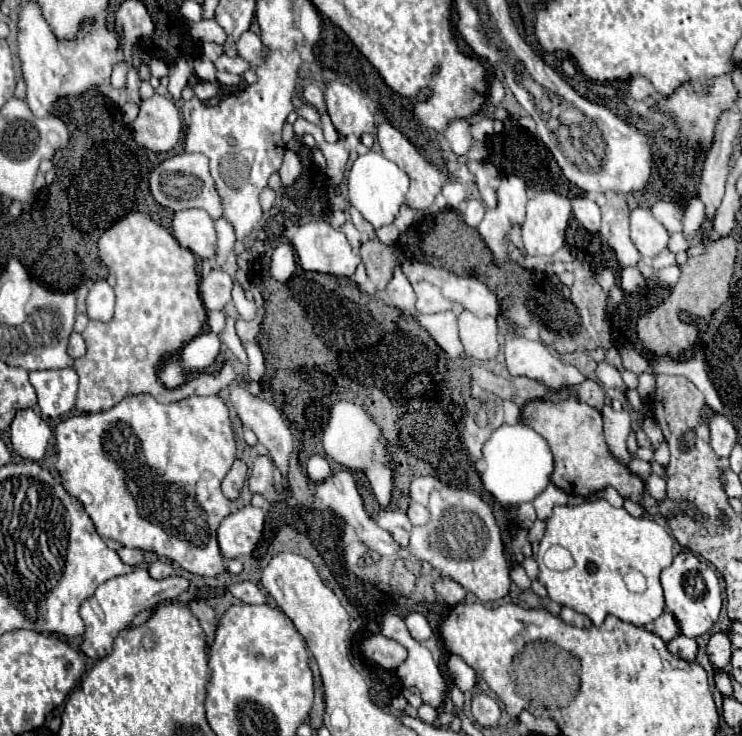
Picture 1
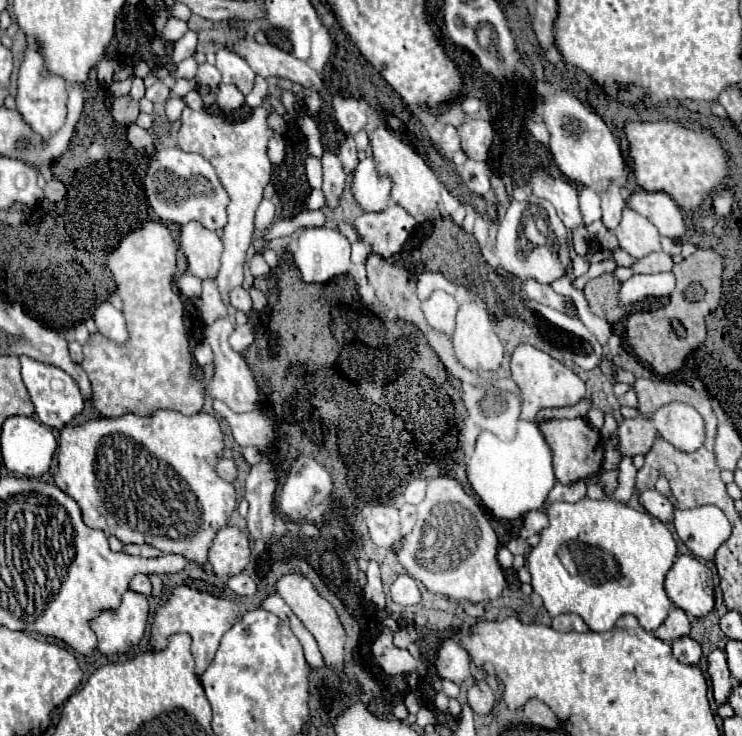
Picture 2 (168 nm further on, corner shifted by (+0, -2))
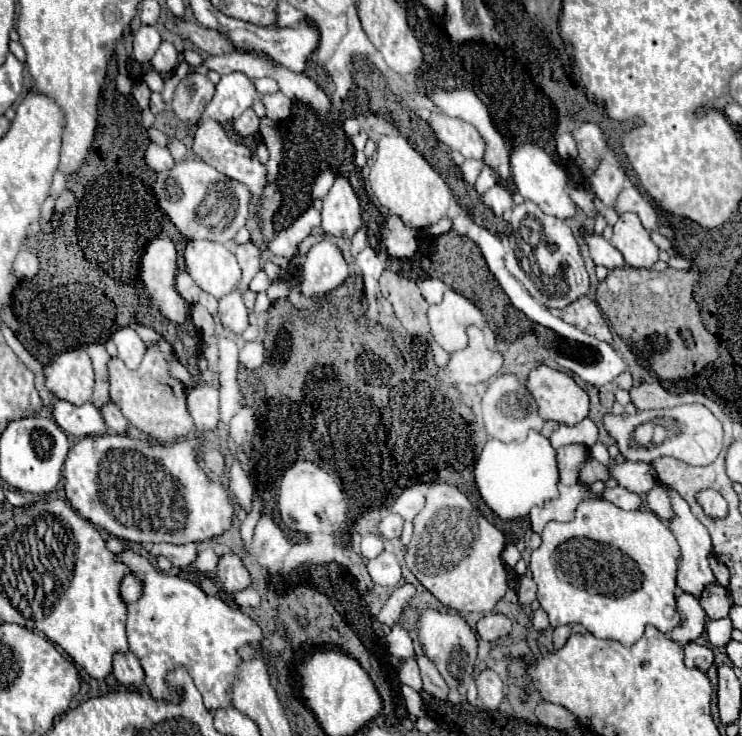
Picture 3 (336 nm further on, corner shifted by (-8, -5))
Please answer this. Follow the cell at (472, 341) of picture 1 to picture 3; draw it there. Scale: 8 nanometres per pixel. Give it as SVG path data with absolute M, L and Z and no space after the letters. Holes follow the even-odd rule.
M478 327L468 329L470 343L464 351L458 351L450 357L446 373L452 383L476 385L488 381L502 367L502 357L494 353L486 343L486 333Z

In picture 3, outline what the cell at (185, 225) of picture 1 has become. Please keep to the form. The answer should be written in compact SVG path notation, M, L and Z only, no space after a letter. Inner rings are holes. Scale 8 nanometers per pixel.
M190 241L184 251L184 259L190 277L216 299L236 291L242 281L242 269L226 245Z

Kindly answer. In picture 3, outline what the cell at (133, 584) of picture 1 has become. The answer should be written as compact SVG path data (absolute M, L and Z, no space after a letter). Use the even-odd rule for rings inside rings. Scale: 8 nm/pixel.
M118 653L114 657L114 677L122 687L128 689L142 689L144 685L144 671L134 653Z

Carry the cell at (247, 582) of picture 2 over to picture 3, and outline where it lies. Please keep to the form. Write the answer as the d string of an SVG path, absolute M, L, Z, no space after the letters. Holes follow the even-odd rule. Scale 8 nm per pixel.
M248 587L248 589L240 591L240 593L236 593L236 595L234 595L234 601L238 603L238 607L240 607L240 609L258 607L258 605L260 605L260 595L258 595L252 587Z

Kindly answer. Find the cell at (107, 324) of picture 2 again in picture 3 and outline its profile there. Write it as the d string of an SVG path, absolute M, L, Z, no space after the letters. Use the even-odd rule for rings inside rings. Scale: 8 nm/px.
M124 327L112 335L112 341L116 343L118 357L126 363L126 367L136 369L140 365L144 353L146 353L146 345L136 335L136 331L132 327Z

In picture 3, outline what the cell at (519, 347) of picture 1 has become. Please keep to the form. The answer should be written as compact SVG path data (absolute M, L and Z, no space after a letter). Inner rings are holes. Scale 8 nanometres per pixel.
M546 365L536 367L528 377L528 391L540 407L546 421L576 425L588 415L588 395L566 373Z

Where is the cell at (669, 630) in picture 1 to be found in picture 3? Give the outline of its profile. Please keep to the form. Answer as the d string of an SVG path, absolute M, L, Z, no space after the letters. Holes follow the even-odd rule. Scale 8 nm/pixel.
M678 591L678 613L682 617L682 623L670 633L670 639L680 645L696 641L704 633L706 623L706 613L700 607L698 599L690 593Z

